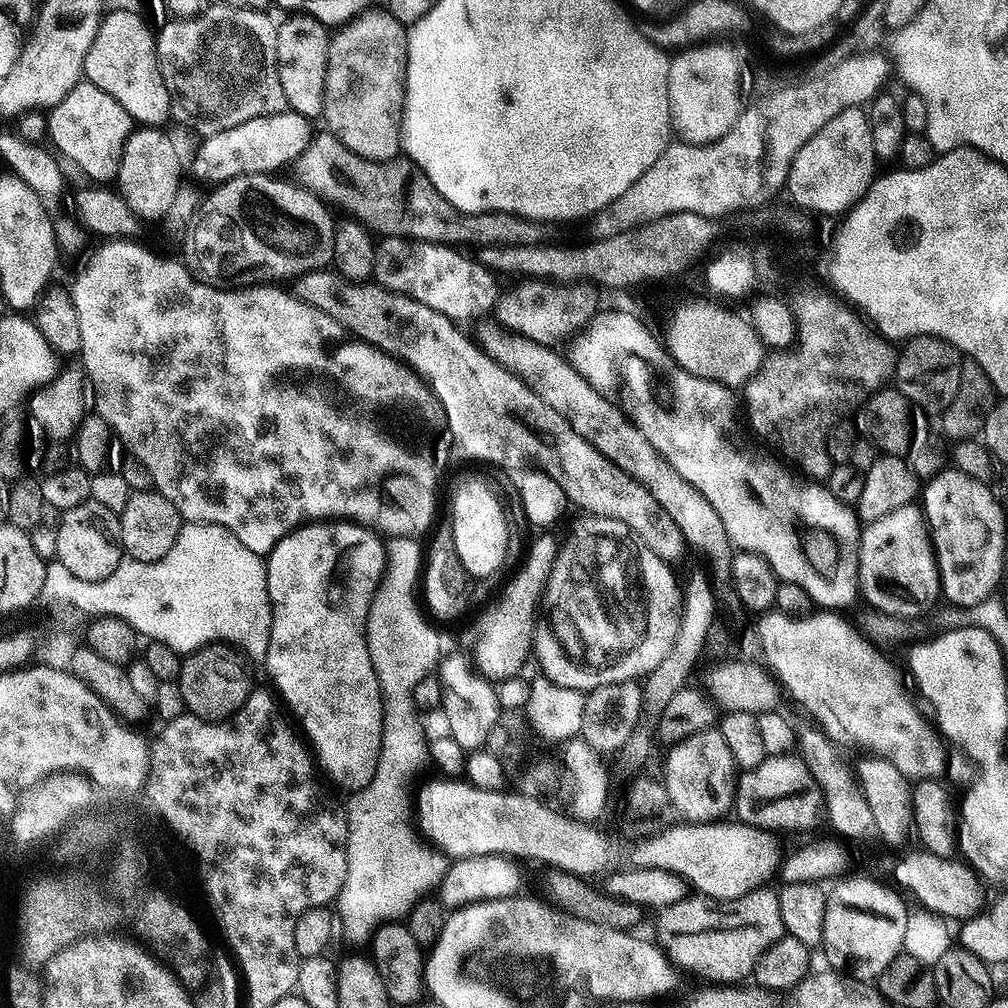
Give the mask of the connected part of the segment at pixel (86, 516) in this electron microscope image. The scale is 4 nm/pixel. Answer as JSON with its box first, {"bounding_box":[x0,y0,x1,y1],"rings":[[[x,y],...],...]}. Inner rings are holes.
{"bounding_box":[55,498,122,580],"rings":[[[87,498],[80,505],[65,511],[59,518],[60,524],[55,525],[55,559],[79,580],[106,579],[120,565],[122,559],[113,513],[109,512],[106,506]]]}

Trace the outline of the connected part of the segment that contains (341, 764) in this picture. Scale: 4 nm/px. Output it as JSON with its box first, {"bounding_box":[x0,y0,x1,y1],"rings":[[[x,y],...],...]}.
{"bounding_box":[262,522,386,794],"rings":[[[309,522],[285,534],[266,557],[265,582],[272,621],[262,666],[268,671],[271,687],[283,707],[296,715],[295,723],[298,728],[300,723],[299,731],[306,737],[319,771],[323,775],[325,772],[348,794],[359,792],[372,780],[380,752],[383,705],[361,625],[348,613],[344,596],[362,587],[367,580],[379,581],[386,563],[386,550],[380,540],[377,533],[362,524]]]}

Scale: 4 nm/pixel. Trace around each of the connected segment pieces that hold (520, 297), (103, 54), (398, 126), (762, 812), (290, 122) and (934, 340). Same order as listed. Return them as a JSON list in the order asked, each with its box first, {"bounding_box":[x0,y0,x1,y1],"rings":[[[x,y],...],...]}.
[{"bounding_box":[494,278,601,345],"rings":[[[524,278],[519,282],[521,284],[514,285],[509,292],[508,289],[501,291],[496,300],[494,318],[504,328],[509,328],[511,332],[516,332],[519,336],[525,336],[539,344],[555,345],[557,343],[555,340],[560,340],[563,336],[569,337],[581,329],[598,311],[596,303],[599,302],[601,293],[597,285],[591,282],[553,282],[541,278]]]},{"bounding_box":[82,12,172,126],"rings":[[[112,12],[101,19],[98,26],[98,34],[94,34],[94,42],[90,42],[90,50],[84,59],[84,71],[82,73],[83,79],[87,83],[98,86],[98,90],[106,90],[106,94],[110,94],[110,98],[114,98],[114,102],[118,102],[118,106],[122,106],[122,110],[126,110],[126,114],[130,114],[133,121],[140,126],[164,126],[164,123],[169,123],[172,115],[172,96],[166,90],[166,82],[160,73],[160,63],[156,61],[156,36],[151,33],[147,26],[144,25],[143,20],[136,12]]]},{"bounding_box":[322,6,408,160],"rings":[[[373,6],[359,12],[331,33],[326,45],[322,77],[322,120],[354,154],[371,160],[395,160],[402,152],[404,114],[404,71],[408,61],[408,28],[383,7]]]},{"bounding_box":[734,754,824,832],"rings":[[[783,754],[767,756],[758,766],[741,771],[736,782],[736,799],[734,801],[734,816],[739,823],[749,824],[755,828],[767,828],[784,832],[796,832],[799,828],[812,828],[816,819],[821,819],[824,796],[818,782],[807,769],[806,762],[799,754]]]},{"bounding_box":[192,110,314,182],"rings":[[[285,110],[262,118],[250,118],[250,122],[205,135],[205,140],[196,148],[192,172],[211,182],[232,180],[236,176],[279,173],[279,168],[287,169],[302,154],[302,150],[306,150],[314,135],[312,124],[309,117]]]},{"bounding_box":[894,336,962,414],"rings":[[[914,336],[899,349],[894,387],[929,414],[945,412],[958,394],[962,353],[937,336]]]}]

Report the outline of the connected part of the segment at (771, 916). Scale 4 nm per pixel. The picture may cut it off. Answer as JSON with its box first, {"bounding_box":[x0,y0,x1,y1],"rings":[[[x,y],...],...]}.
{"bounding_box":[655,887,786,985],"rings":[[[771,887],[756,888],[753,892],[742,894],[742,898],[733,900],[715,900],[709,896],[690,894],[682,902],[674,902],[659,909],[656,916],[655,943],[661,952],[668,957],[669,963],[681,973],[693,972],[701,976],[701,981],[711,982],[713,985],[735,985],[749,979],[756,965],[756,959],[774,942],[778,942],[786,935],[781,911],[778,910],[778,895],[771,892]]]}

